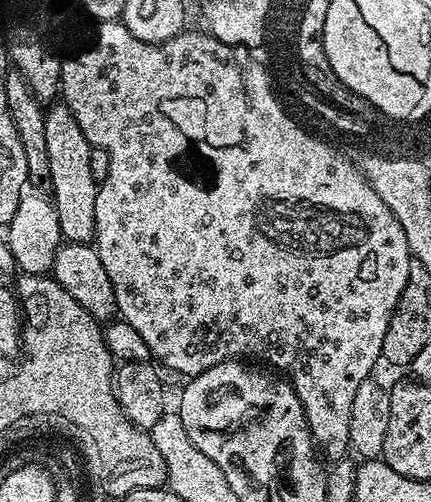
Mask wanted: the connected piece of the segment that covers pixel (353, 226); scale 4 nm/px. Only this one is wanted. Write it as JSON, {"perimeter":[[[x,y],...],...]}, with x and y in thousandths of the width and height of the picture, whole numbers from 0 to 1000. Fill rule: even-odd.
{"perimeter":[[[278,40],[230,42],[213,54],[218,58],[202,60],[181,78],[179,92],[162,106],[158,100],[148,108],[137,193],[165,229],[174,229],[174,245],[193,253],[193,269],[202,269],[209,291],[248,301],[253,311],[248,357],[225,371],[213,486],[258,556],[278,637],[304,643],[304,651],[323,659],[341,683],[348,713],[367,729],[404,735],[429,755],[520,719],[585,715],[617,729],[636,727],[624,731],[668,753],[694,803],[703,803],[726,882],[742,908],[766,910],[761,916],[773,922],[803,916],[814,894],[814,809],[831,785],[833,763],[856,755],[875,719],[879,727],[886,717],[898,643],[907,643],[916,604],[926,604],[926,588],[935,588],[935,572],[944,572],[954,506],[944,468],[935,452],[926,452],[926,436],[896,422],[893,410],[847,367],[842,349],[821,345],[770,287],[763,291],[759,283],[724,273],[708,249],[682,255],[640,213],[624,209],[619,225],[587,217],[578,203],[582,185],[566,161],[490,165],[490,133],[480,125],[462,125],[462,133],[457,125],[439,125],[439,94],[406,94],[404,74],[371,90],[353,90],[332,78],[313,78]],[[722,412],[735,412],[749,424],[731,424]]]}

